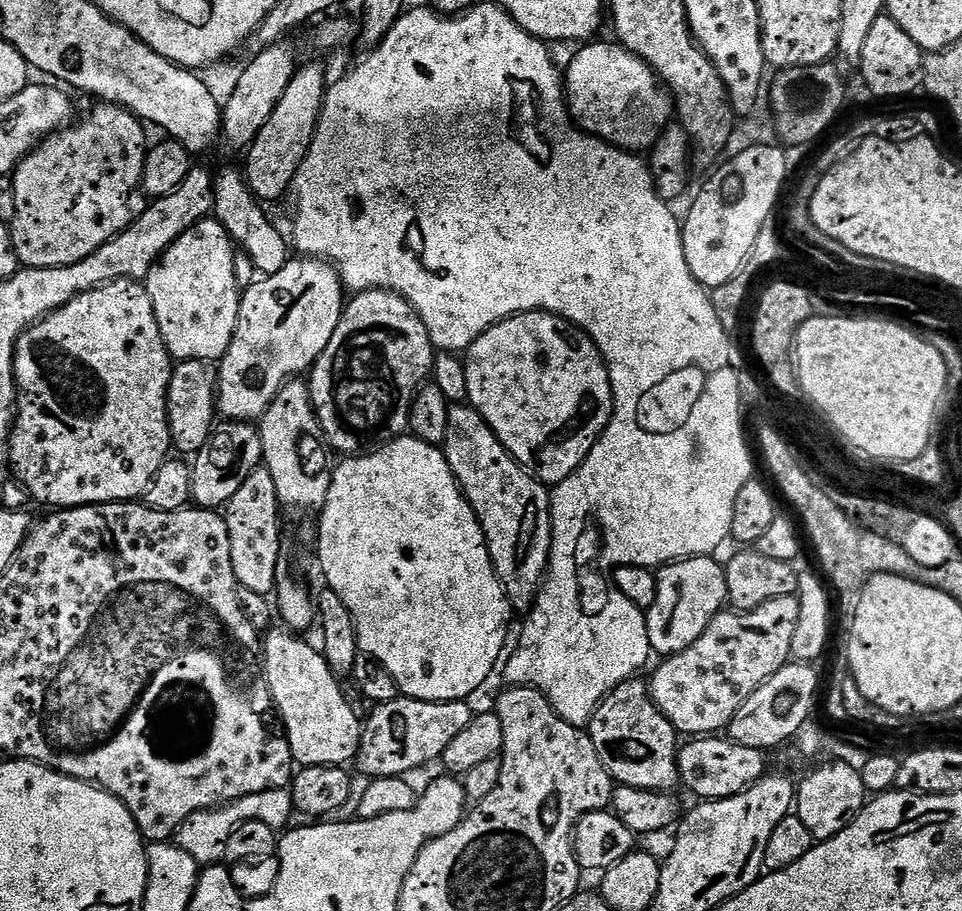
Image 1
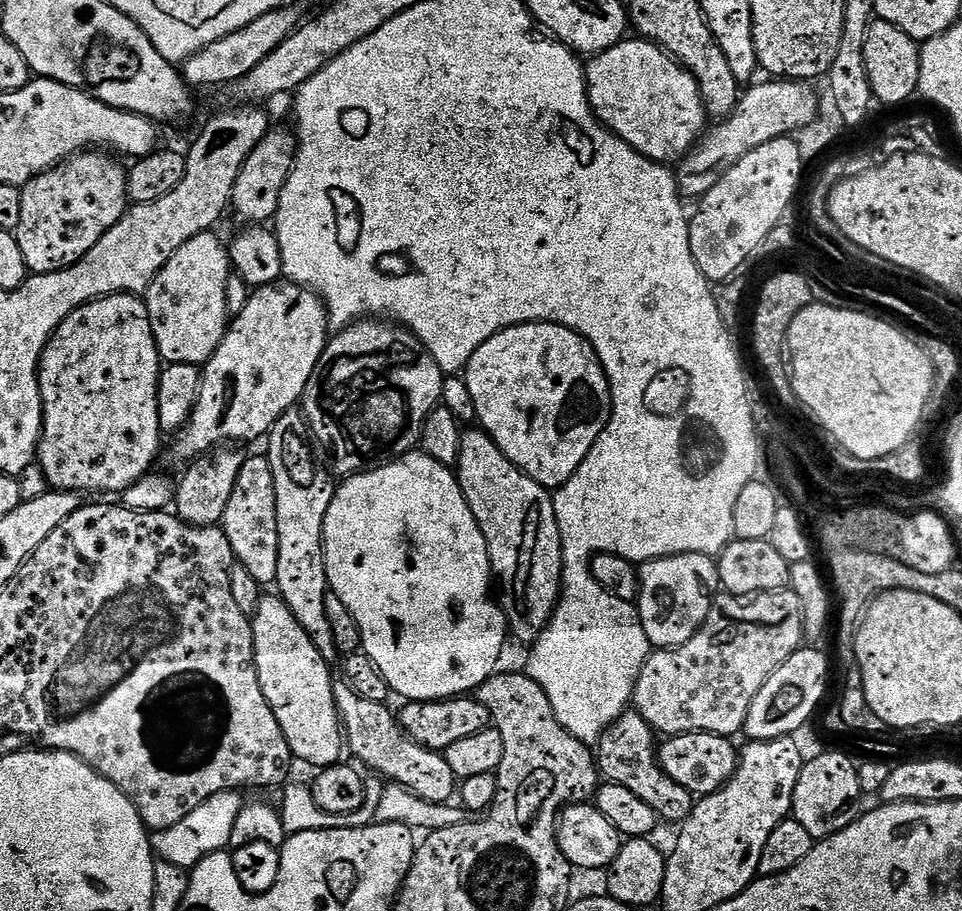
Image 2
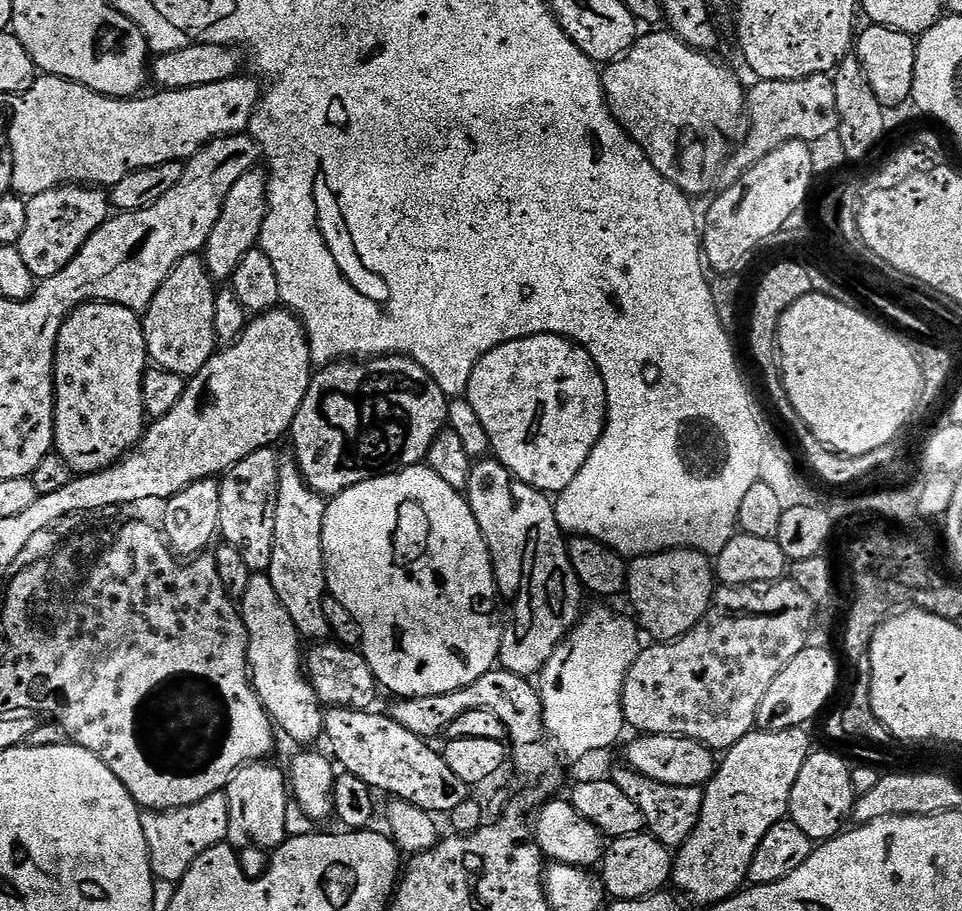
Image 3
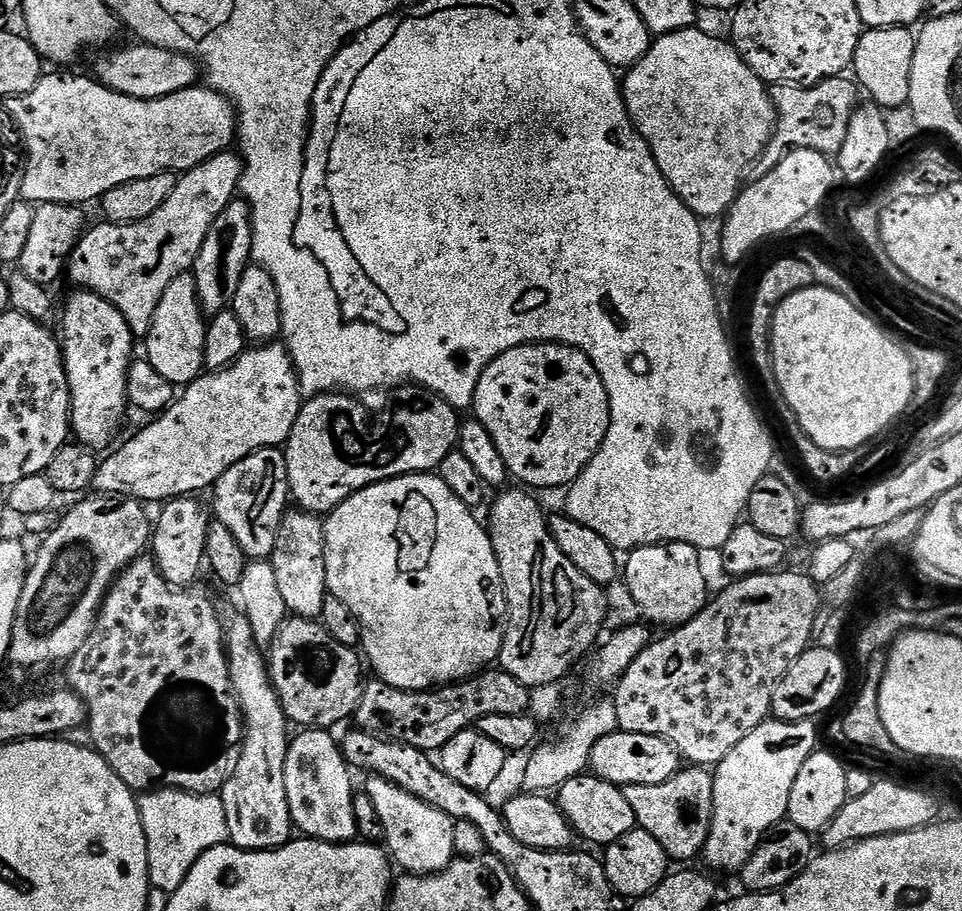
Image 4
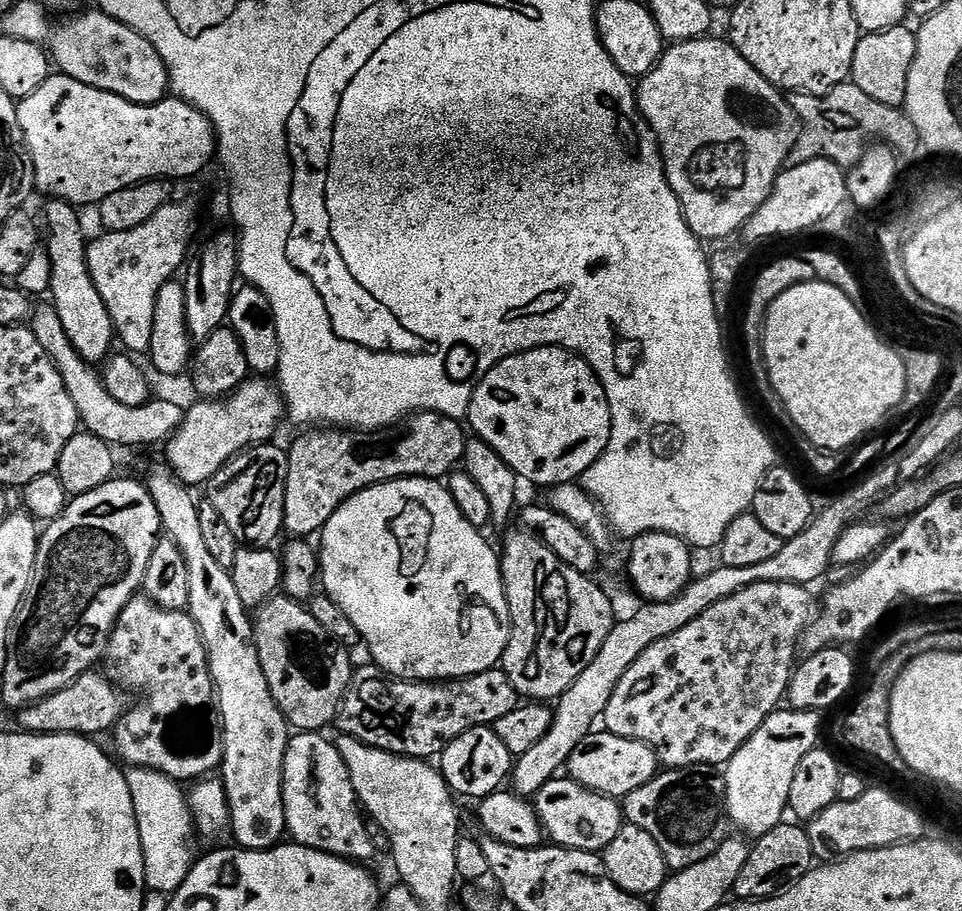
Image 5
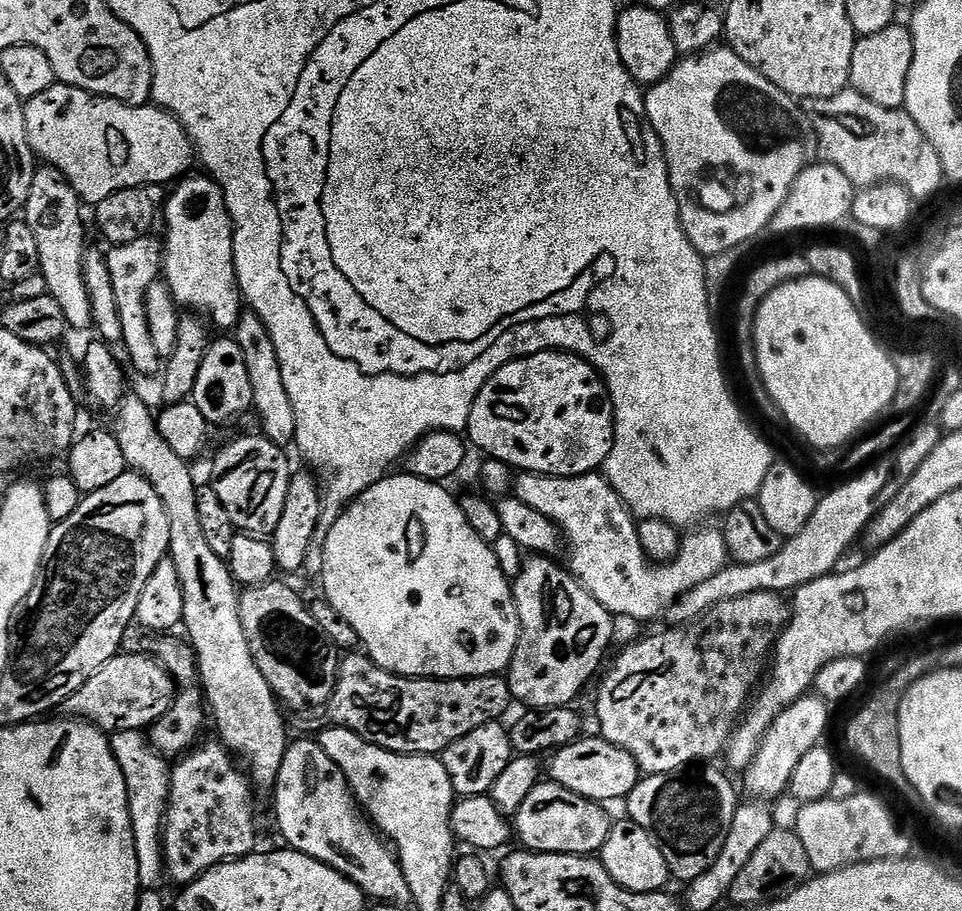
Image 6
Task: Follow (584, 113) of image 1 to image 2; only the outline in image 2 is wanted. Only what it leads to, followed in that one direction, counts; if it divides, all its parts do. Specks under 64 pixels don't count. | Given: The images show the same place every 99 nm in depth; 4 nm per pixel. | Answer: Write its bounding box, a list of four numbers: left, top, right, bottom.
[587,39,706,166]

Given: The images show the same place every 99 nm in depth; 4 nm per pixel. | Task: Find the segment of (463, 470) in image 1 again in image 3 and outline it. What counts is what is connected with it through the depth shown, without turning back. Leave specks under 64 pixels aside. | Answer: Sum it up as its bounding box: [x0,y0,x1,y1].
[466,458,582,677]

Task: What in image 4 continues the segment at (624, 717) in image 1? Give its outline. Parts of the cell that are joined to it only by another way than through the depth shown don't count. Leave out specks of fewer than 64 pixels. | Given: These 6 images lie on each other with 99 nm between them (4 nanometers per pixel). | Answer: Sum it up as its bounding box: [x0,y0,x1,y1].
[626,778,714,861]

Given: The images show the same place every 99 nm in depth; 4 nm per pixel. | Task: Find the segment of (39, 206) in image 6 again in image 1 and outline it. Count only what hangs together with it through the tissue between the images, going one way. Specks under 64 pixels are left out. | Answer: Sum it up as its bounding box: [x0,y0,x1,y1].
[8,278,174,510]

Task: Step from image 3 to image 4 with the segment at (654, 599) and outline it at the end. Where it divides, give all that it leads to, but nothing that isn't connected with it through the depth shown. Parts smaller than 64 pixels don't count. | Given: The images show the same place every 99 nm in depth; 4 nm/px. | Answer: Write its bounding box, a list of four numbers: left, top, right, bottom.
[622,542,710,630]

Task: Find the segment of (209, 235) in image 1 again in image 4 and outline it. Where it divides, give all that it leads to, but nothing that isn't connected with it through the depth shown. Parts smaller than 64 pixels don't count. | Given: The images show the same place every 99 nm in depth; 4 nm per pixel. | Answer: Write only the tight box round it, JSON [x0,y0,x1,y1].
[143,272,208,386]

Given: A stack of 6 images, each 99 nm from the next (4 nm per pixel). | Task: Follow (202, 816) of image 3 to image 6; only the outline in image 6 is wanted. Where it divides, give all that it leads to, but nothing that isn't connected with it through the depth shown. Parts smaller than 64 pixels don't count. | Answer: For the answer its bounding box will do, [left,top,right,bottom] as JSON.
[110,731,172,890]

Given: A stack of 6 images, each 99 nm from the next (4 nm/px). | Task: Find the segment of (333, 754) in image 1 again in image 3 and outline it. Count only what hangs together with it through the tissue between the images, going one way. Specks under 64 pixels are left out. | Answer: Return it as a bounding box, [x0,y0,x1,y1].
[238,574,324,746]

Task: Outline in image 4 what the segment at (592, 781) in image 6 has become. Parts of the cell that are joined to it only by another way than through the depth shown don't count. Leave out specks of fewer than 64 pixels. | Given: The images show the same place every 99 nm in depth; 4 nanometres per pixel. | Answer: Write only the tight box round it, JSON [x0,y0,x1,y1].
[588,730,682,786]

